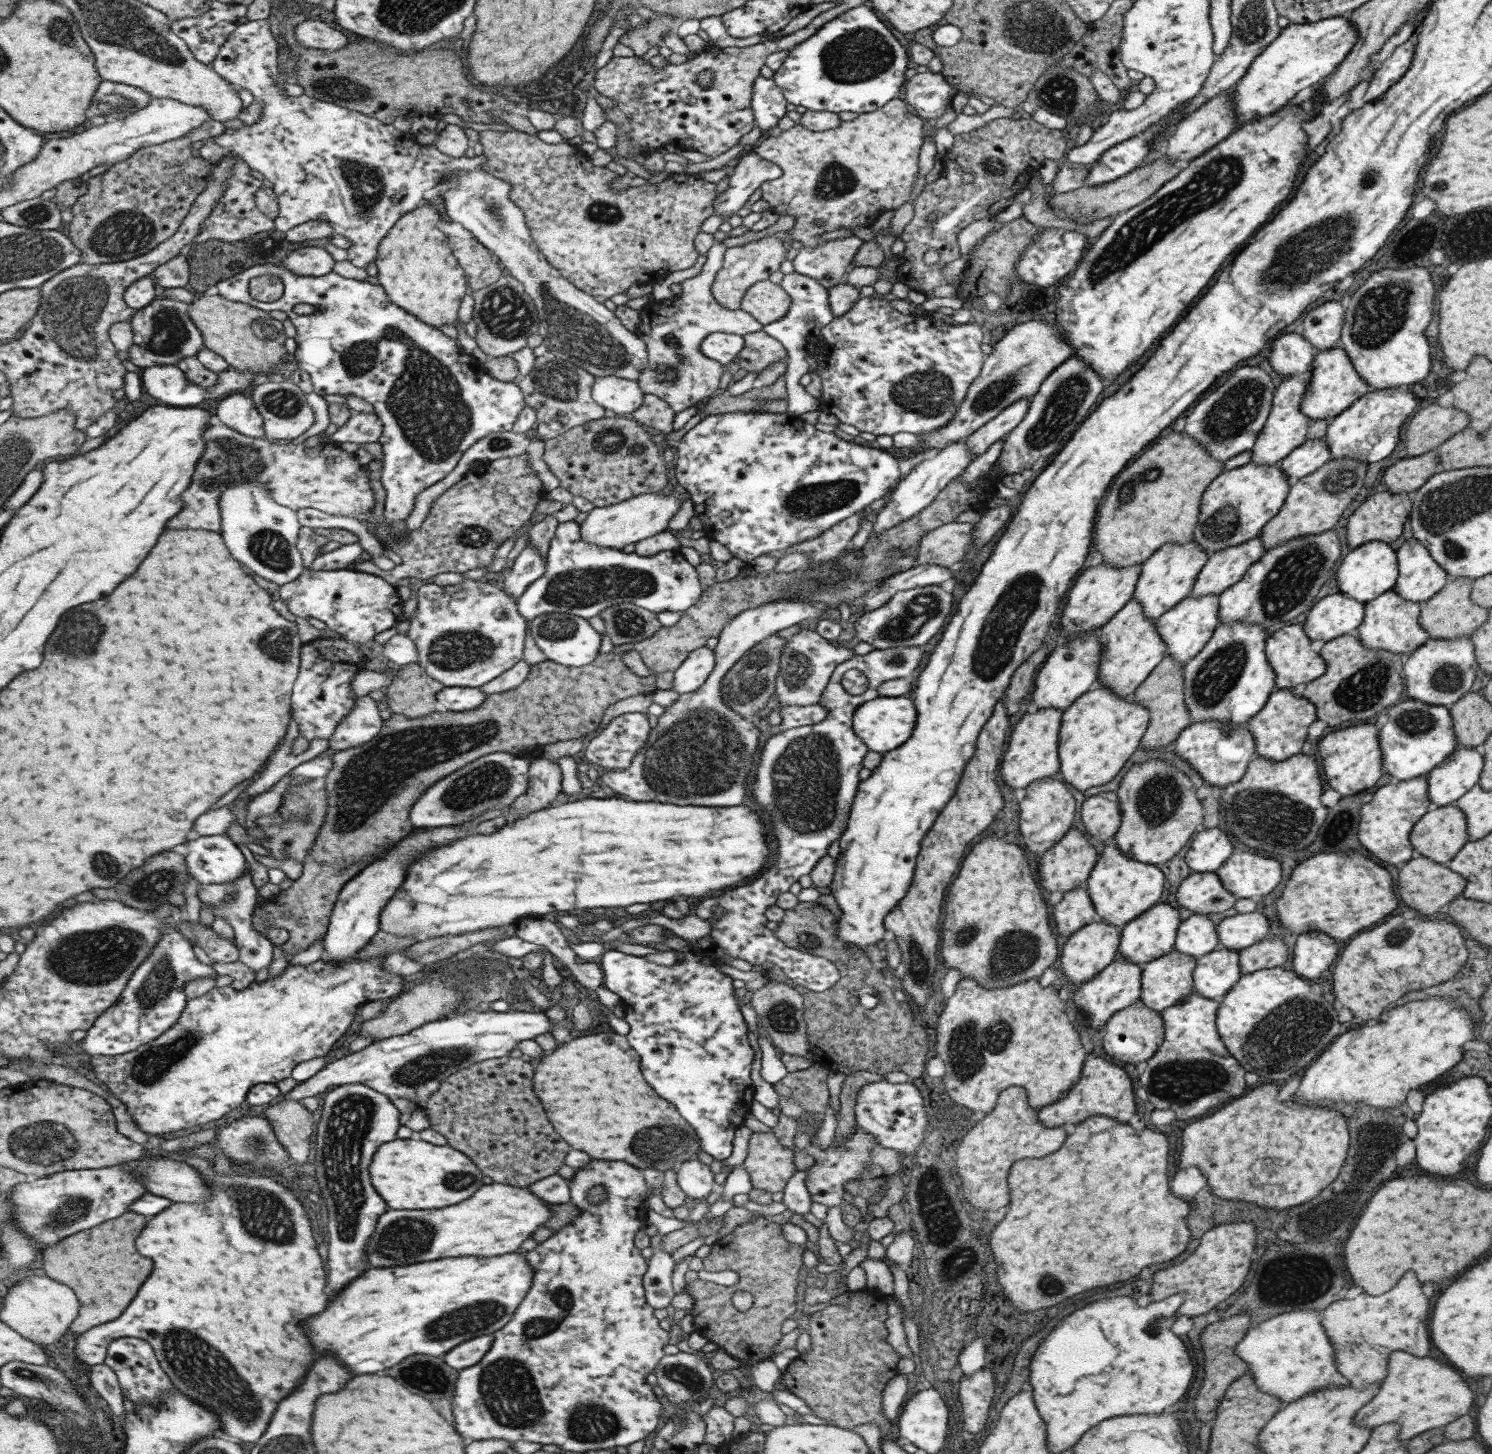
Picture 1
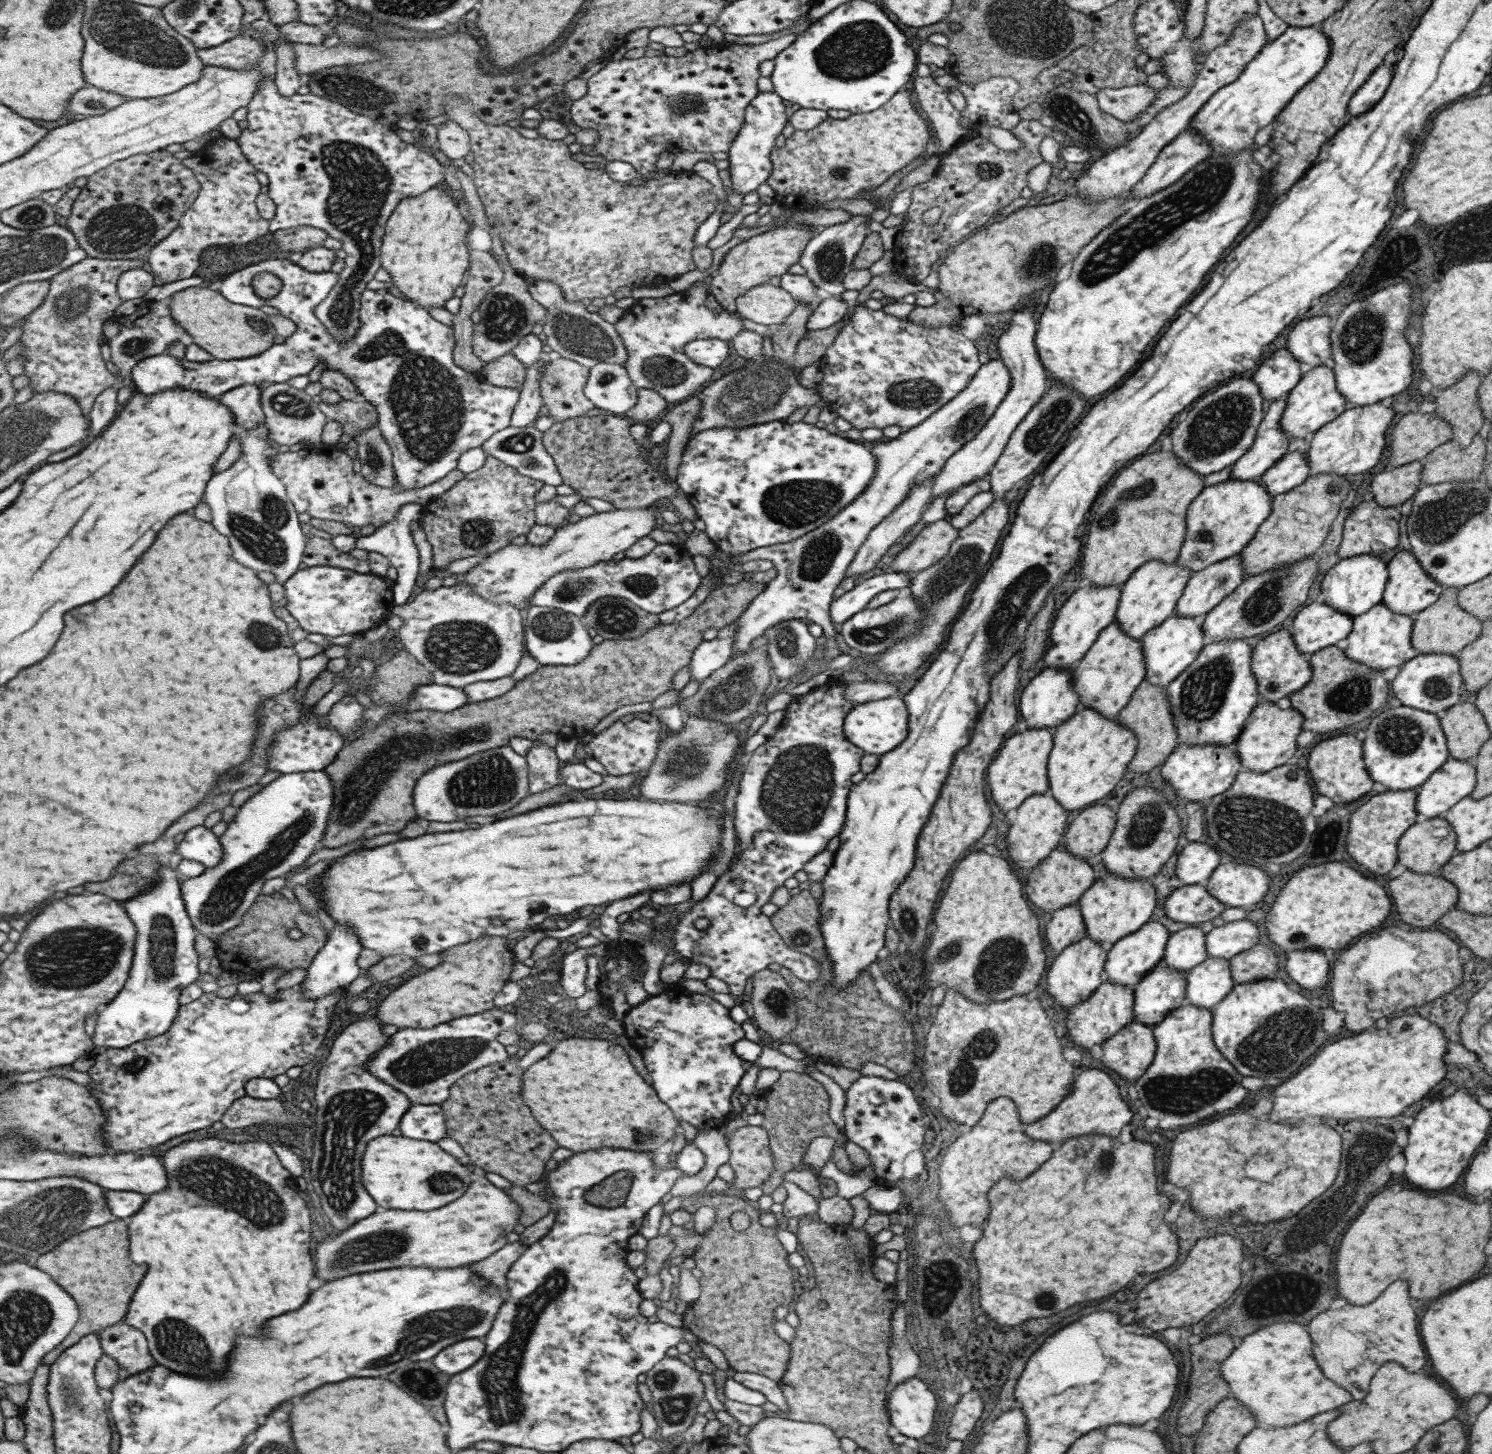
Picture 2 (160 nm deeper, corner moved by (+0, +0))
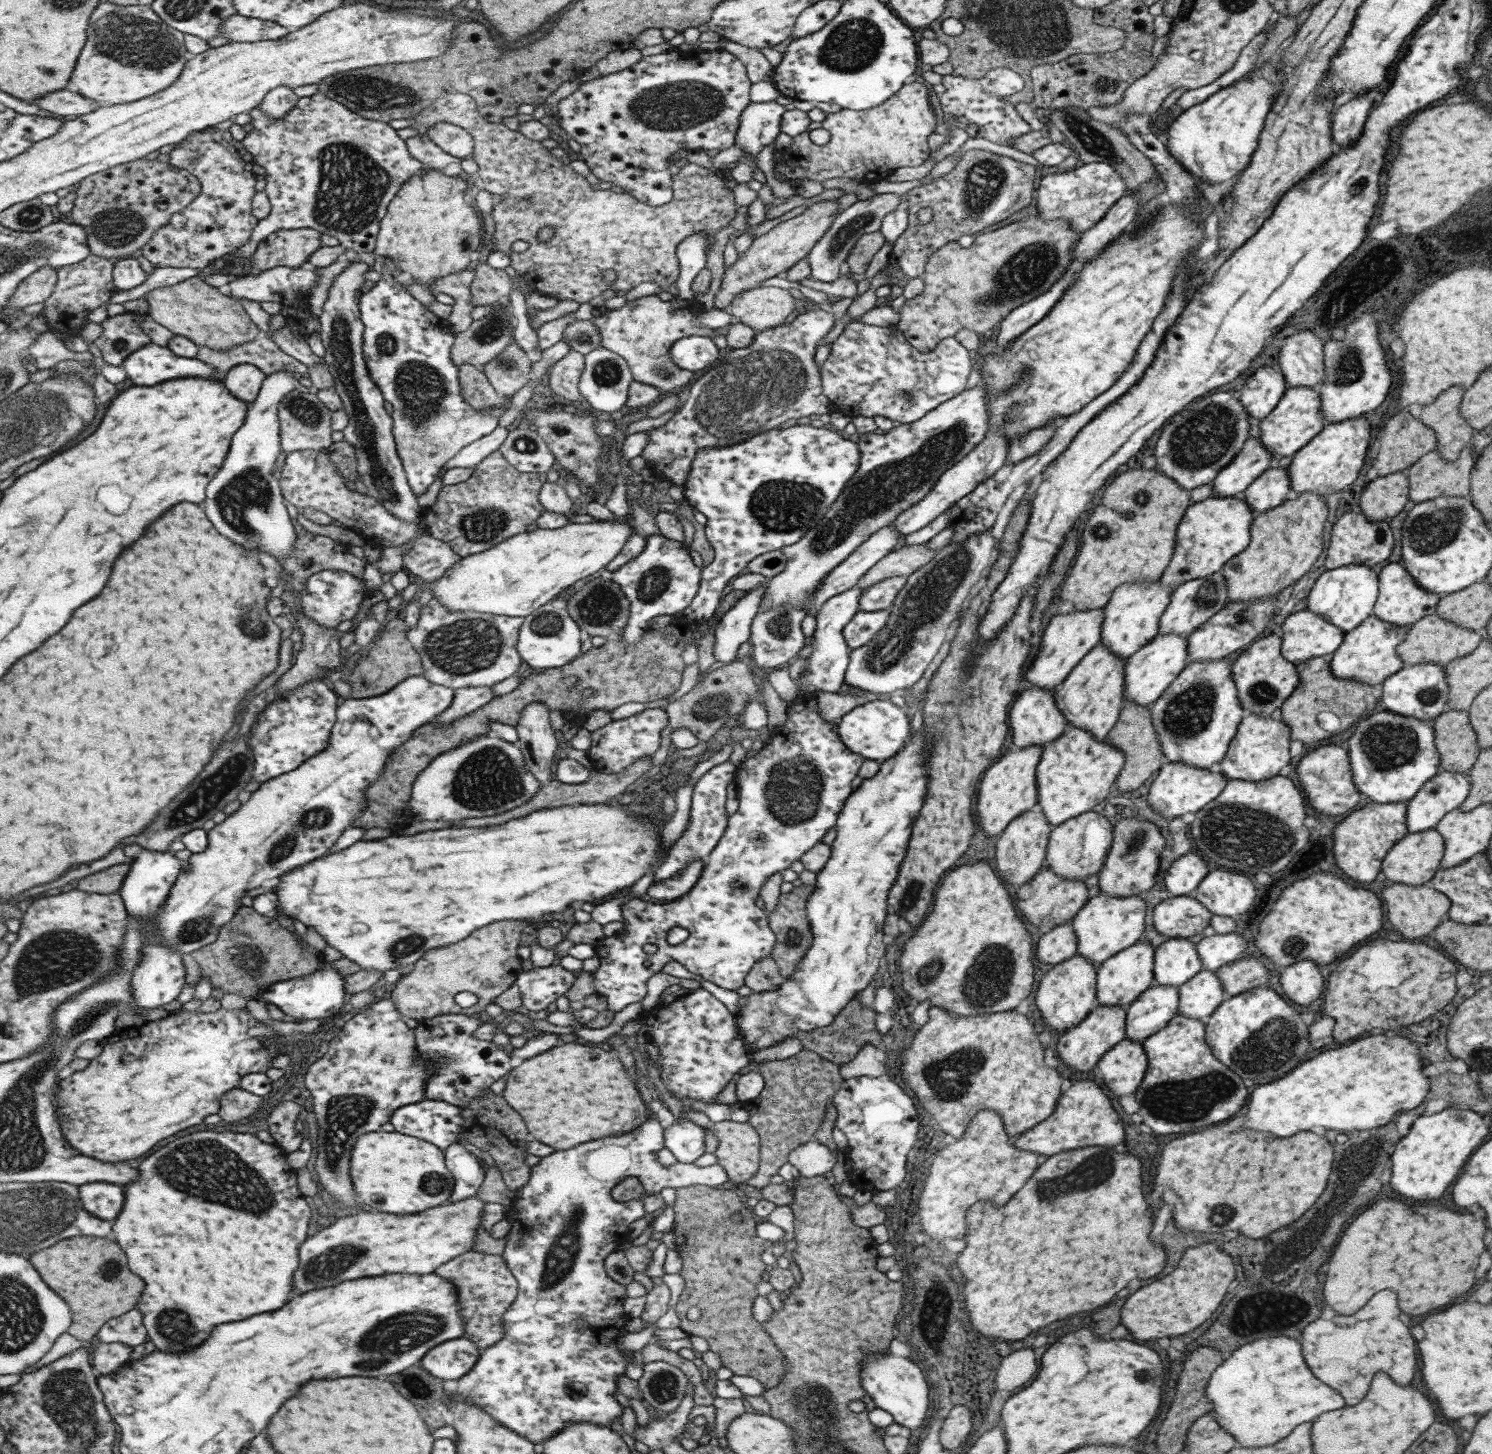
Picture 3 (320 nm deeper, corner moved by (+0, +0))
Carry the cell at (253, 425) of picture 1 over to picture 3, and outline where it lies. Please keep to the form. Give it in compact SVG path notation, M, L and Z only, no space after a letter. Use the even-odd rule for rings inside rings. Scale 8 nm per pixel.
M239 364L226 374L224 383L236 397L251 405L259 396L263 381L266 378L267 375L258 366Z

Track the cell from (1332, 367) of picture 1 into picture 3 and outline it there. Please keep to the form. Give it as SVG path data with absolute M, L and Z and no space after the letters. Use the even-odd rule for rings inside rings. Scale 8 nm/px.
M1293 386L1285 389L1273 410L1260 419L1258 438L1271 457L1291 456L1305 446L1324 426L1318 392L1311 386Z

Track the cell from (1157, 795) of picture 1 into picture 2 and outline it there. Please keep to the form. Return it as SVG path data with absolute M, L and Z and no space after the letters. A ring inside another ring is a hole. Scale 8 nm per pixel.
M1138 786L1135 790L1129 791L1125 798L1122 798L1122 801L1120 802L1120 805L1118 806L1118 809L1115 811L1116 813L1116 821L1115 826L1113 827L1113 830L1111 831L1108 843L1106 844L1106 847L1102 850L1100 856L1103 864L1103 868L1105 868L1106 872L1108 874L1112 874L1113 876L1118 876L1119 878L1147 878L1150 879L1154 874L1157 874L1159 870L1161 870L1161 867L1165 864L1165 861L1171 854L1173 854L1173 850L1177 848L1177 840L1179 840L1180 834L1181 834L1181 827L1179 827L1179 818L1177 817L1177 814L1175 813L1175 810L1173 807L1176 806L1176 803L1174 801L1174 805L1169 805L1168 801L1165 801L1163 799L1163 795L1161 795L1161 791L1158 789L1153 789L1151 787L1147 786Z

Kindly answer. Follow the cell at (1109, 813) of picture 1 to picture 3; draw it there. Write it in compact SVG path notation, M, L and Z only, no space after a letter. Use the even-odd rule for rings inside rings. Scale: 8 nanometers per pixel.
M1092 810L1055 825L1048 836L1042 865L1066 880L1085 880L1098 873L1112 843L1112 827L1104 816Z

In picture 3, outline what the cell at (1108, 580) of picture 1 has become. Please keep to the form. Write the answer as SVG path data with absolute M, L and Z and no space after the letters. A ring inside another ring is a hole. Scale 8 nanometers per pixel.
M1102 608L1093 610L1073 610L1054 615L1043 628L1041 642L1030 656L1030 666L1024 672L1025 680L1031 686L1052 690L1069 674L1069 671L1101 640Z

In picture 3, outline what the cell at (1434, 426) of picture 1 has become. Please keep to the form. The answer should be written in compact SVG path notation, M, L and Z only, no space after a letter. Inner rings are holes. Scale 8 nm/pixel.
M1398 412L1391 417L1381 428L1381 438L1379 438L1379 448L1377 455L1372 461L1372 466L1377 469L1377 476L1387 476L1393 472L1405 471L1421 455L1433 451L1436 445L1435 433L1420 420L1409 415L1409 413Z

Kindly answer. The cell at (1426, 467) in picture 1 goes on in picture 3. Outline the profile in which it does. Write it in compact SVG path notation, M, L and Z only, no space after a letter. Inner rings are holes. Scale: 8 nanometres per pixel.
M1405 471L1379 476L1369 481L1359 498L1359 508L1371 522L1389 521L1403 510L1409 500Z

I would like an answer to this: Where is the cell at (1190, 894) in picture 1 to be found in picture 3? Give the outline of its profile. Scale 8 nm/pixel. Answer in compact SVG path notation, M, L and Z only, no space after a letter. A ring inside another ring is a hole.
M1192 895L1171 896L1152 908L1153 928L1167 938L1189 938L1200 934L1213 916Z

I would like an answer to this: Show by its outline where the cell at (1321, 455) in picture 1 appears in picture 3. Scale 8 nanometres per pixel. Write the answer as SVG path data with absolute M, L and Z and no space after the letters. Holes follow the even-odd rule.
M1286 466L1267 468L1241 495L1254 515L1279 506L1292 495Z

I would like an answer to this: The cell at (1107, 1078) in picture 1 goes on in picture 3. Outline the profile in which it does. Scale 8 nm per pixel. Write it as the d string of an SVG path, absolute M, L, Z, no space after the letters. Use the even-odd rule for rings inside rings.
M1085 1080L1066 1083L1057 1097L1053 1114L1015 1136L1011 1143L1019 1150L1033 1151L1044 1159L1064 1150L1085 1146L1115 1146L1123 1136L1123 1124L1107 1096L1093 1081Z

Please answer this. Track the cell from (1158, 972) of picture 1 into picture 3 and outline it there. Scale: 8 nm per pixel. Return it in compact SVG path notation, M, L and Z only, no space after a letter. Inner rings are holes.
M1153 983L1125 1007L1125 1039L1143 1044L1150 1034L1161 1030L1177 1014L1178 996L1175 987Z

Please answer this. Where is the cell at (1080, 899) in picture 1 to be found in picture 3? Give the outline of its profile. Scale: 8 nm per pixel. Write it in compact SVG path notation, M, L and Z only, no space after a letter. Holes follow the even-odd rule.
M1069 921L1054 926L1051 930L1046 931L1040 935L1037 943L1035 944L1035 956L1039 965L1039 970L1043 970L1043 966L1047 964L1056 965L1063 962L1067 958L1071 958L1076 954L1076 938Z

